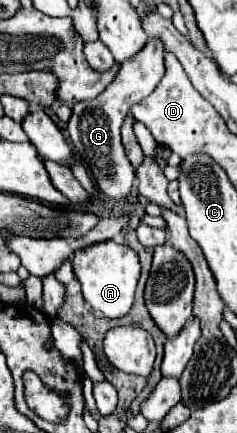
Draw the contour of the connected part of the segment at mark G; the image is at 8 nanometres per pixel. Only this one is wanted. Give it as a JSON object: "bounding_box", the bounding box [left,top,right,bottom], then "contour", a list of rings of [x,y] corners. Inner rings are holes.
{"bounding_box":[68,38,164,198],"contour":[[[150,38],[146,46],[136,56],[132,56],[132,60],[126,60],[122,64],[114,84],[110,84],[96,98],[82,100],[72,108],[68,132],[72,138],[74,150],[78,152],[80,160],[90,166],[98,188],[110,198],[126,198],[136,180],[134,166],[126,160],[124,146],[120,142],[122,120],[126,118],[132,104],[144,100],[158,86],[158,82],[162,80],[162,74],[164,74],[164,44],[160,38]]]}

